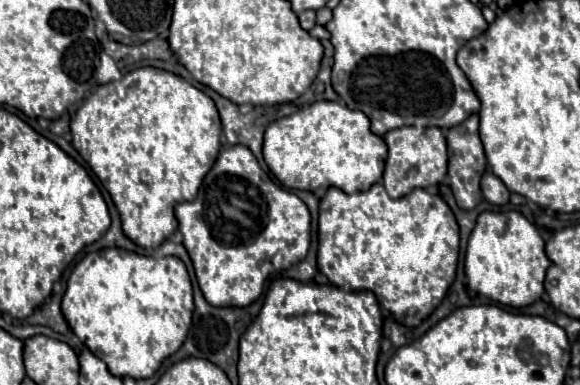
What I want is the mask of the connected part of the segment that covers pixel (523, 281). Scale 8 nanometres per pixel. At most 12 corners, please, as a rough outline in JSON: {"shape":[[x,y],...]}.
{"shape":[[519,211],[479,215],[473,291],[515,309],[541,299],[551,261]]}

